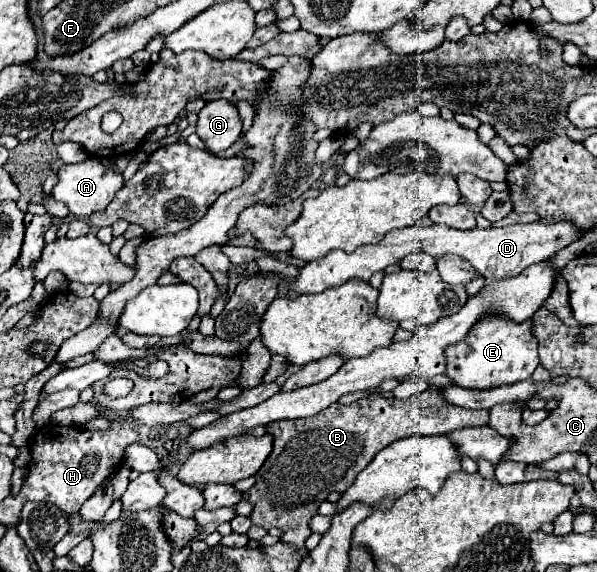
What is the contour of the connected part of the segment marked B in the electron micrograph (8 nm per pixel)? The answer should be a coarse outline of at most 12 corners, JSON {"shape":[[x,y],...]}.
{"shape":[[372,393],[274,421],[252,525],[308,555],[308,521],[378,451],[488,425],[486,409]]}

